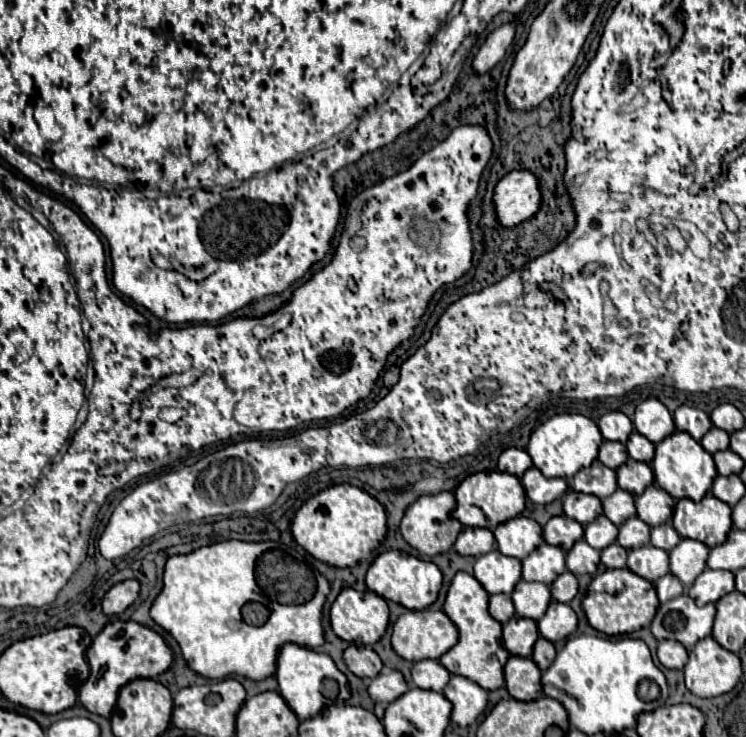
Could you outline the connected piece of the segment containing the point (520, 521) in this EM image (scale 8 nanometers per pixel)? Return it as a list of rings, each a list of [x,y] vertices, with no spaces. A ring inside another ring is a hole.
[[[515,517],[505,523],[499,523],[493,533],[495,533],[497,549],[503,555],[509,555],[515,559],[525,559],[529,551],[537,549],[543,543],[539,523],[527,517]]]

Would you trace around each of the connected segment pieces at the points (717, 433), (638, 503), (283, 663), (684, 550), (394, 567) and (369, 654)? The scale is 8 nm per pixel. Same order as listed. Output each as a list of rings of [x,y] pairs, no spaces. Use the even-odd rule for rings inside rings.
[[[711,427],[705,437],[701,439],[701,445],[705,447],[707,453],[717,453],[717,451],[723,451],[723,449],[729,449],[729,435],[723,431],[723,429],[717,429],[717,427]]]
[[[653,483],[641,495],[635,497],[635,507],[637,507],[637,517],[643,519],[649,527],[655,527],[671,519],[675,499]]]
[[[285,643],[285,647],[281,647],[279,657],[277,657],[275,679],[279,681],[279,693],[281,693],[281,697],[289,703],[289,707],[293,707],[293,713],[299,717],[299,721],[305,721],[305,719],[311,719],[313,715],[319,715],[331,703],[343,703],[343,701],[349,699],[347,677],[335,667],[335,663],[331,661],[331,657],[325,655],[325,653],[317,653],[313,649],[303,649],[303,647],[295,645],[295,643]],[[323,679],[337,681],[339,695],[337,695],[335,701],[323,697],[323,693],[321,693]]]
[[[681,539],[675,549],[669,551],[671,573],[687,587],[693,585],[697,575],[705,569],[705,561],[709,557],[709,547],[697,543],[693,539]]]
[[[385,551],[371,563],[365,583],[369,591],[381,595],[387,601],[395,601],[407,609],[427,609],[439,595],[441,579],[441,571],[435,563],[417,559],[403,551]]]
[[[349,645],[345,649],[345,663],[351,669],[351,673],[355,673],[361,679],[377,677],[383,667],[379,655],[365,645]]]

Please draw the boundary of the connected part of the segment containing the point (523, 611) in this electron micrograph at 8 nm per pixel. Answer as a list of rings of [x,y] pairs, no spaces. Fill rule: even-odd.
[[[523,579],[517,583],[511,597],[515,603],[517,615],[533,621],[539,621],[551,603],[549,587],[545,583],[527,583]]]

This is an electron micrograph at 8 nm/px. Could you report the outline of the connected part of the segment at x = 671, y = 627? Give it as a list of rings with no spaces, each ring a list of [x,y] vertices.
[[[683,593],[659,607],[651,623],[651,633],[657,641],[675,639],[685,649],[693,649],[699,639],[711,635],[713,619],[715,619],[713,603],[697,607],[693,599],[687,593]]]

